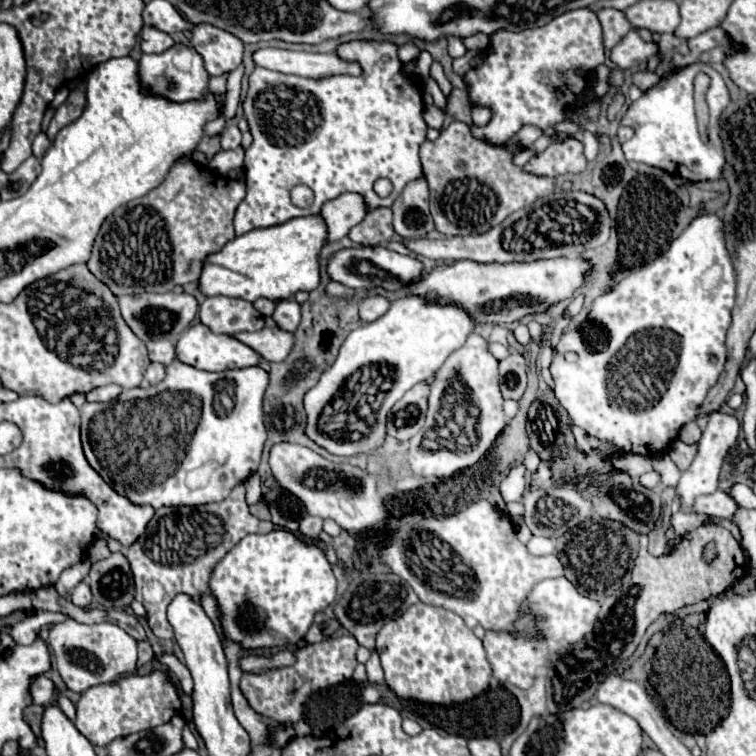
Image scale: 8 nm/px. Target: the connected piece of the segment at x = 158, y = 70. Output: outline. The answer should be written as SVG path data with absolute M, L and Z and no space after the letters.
M174 45L158 55L142 55L138 61L138 73L140 73L140 87L144 91L156 97L164 97L172 103L202 101L208 95L208 73L202 65L202 57L192 47Z

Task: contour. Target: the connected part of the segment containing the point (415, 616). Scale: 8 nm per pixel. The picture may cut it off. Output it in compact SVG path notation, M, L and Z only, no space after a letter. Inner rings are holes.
M414 603L406 609L400 617L388 621L376 635L376 653L380 655L380 663L384 669L386 685L400 697L422 701L430 705L456 705L470 701L490 689L492 681L492 665L486 657L486 649L482 641L474 635L474 631L462 621L460 615L448 611L444 607L428 605L428 603Z

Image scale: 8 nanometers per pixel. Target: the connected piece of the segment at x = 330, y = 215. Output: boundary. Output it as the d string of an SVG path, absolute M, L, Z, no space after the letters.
M342 193L340 197L324 203L318 215L326 223L328 241L336 243L366 217L366 207L358 193Z

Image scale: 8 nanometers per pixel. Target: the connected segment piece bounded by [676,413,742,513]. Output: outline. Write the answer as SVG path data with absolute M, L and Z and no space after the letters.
M716 413L710 415L708 425L706 425L706 429L704 429L704 433L700 437L700 443L698 443L698 455L696 455L692 467L682 475L680 485L676 489L678 495L680 495L680 501L682 501L682 511L684 513L690 511L694 497L706 495L706 493L714 493L718 489L720 469L728 461L732 449L736 449L740 429L742 429L742 423L734 415L716 415Z

